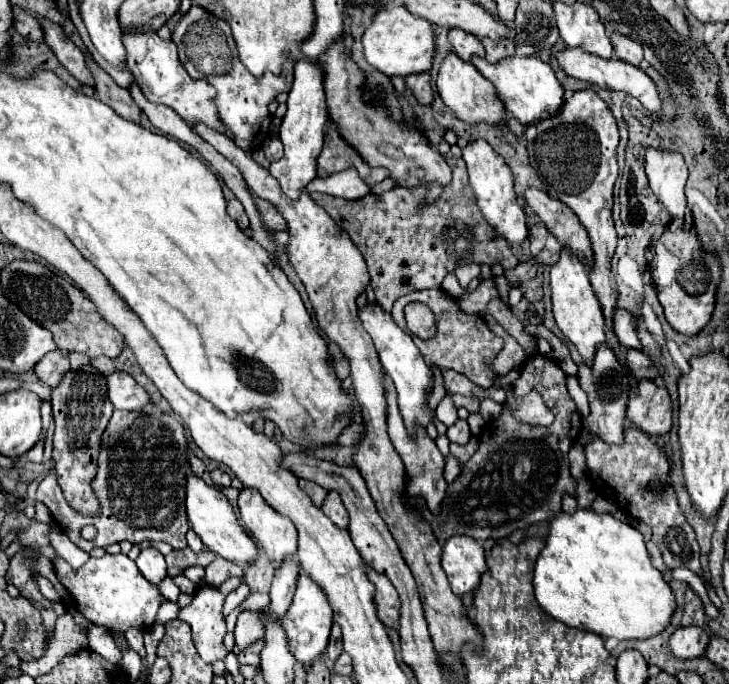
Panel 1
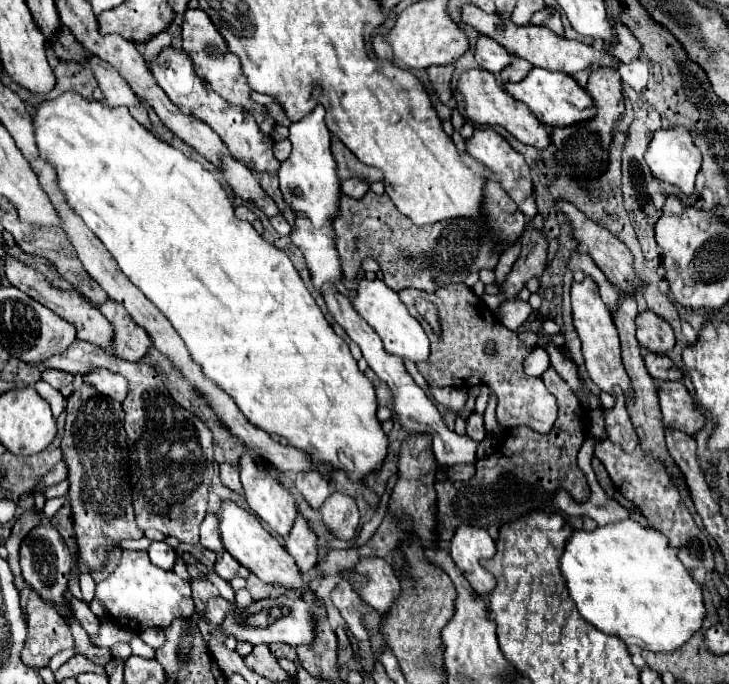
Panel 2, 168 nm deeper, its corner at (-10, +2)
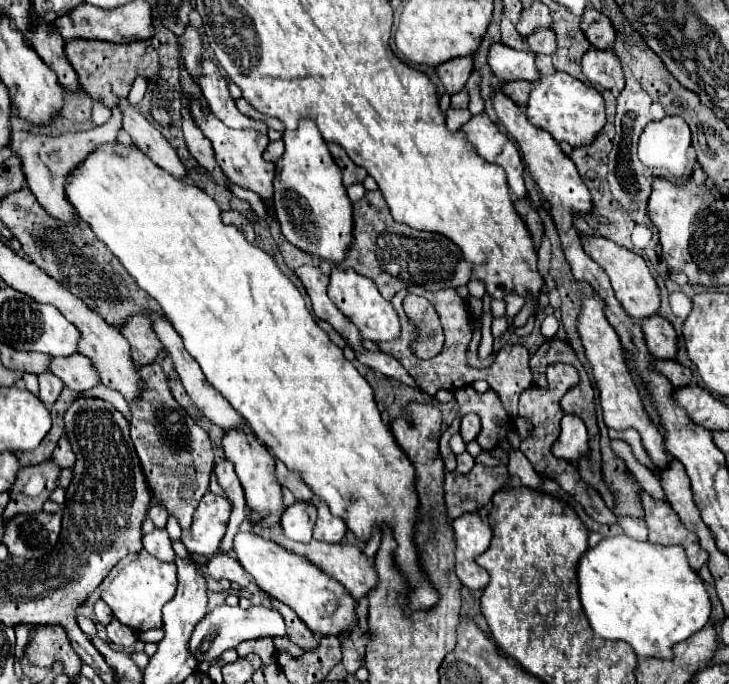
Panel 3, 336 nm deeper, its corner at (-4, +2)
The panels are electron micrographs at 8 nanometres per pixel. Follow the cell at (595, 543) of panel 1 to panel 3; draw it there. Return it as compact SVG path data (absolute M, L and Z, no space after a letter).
M627 535L605 537L597 547L589 547L577 565L579 599L589 619L591 629L605 639L627 641L637 655L671 657L671 647L701 631L711 615L707 589L699 575L689 567L683 547L655 545L649 541L635 541Z

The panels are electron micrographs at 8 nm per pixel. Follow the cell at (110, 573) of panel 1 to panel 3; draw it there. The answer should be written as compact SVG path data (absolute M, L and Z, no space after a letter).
M139 551L137 553L137 559L133 559L127 567L121 569L121 573L111 581L111 585L101 593L101 599L111 607L113 615L123 623L123 625L129 625L131 629L157 629L153 625L161 625L161 609L167 601L173 599L173 593L177 589L177 567L175 563L163 563L163 561L157 561L155 557L151 557L149 553L145 551Z

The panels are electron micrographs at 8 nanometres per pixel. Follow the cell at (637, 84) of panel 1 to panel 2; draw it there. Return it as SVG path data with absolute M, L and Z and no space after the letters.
M465 5L461 9L463 15L463 23L473 25L479 33L499 41L507 51L511 51L517 57L527 59L531 65L535 67L543 67L543 69L551 69L551 71L563 71L563 73L577 73L587 69L589 65L597 65L597 67L619 67L619 63L615 59L611 59L601 47L591 47L585 45L581 41L569 41L565 37L557 37L555 33L551 33L547 27L537 27L537 25L525 25L525 27L517 27L511 19L503 19L501 15L489 15L479 7L473 5Z

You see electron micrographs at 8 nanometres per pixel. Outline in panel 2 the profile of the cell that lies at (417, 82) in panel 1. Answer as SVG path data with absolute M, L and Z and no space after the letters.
M441 65L441 67L429 67L429 79L433 81L435 93L439 95L439 99L443 103L447 103L453 97L453 89L451 89L451 77L453 77L455 65Z

